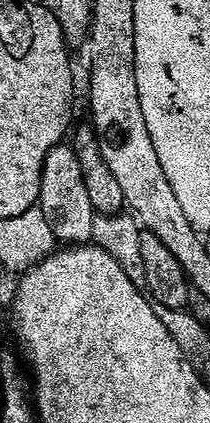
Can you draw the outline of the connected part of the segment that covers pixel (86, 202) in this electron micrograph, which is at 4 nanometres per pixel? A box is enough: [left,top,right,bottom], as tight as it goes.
[38,144,96,247]

